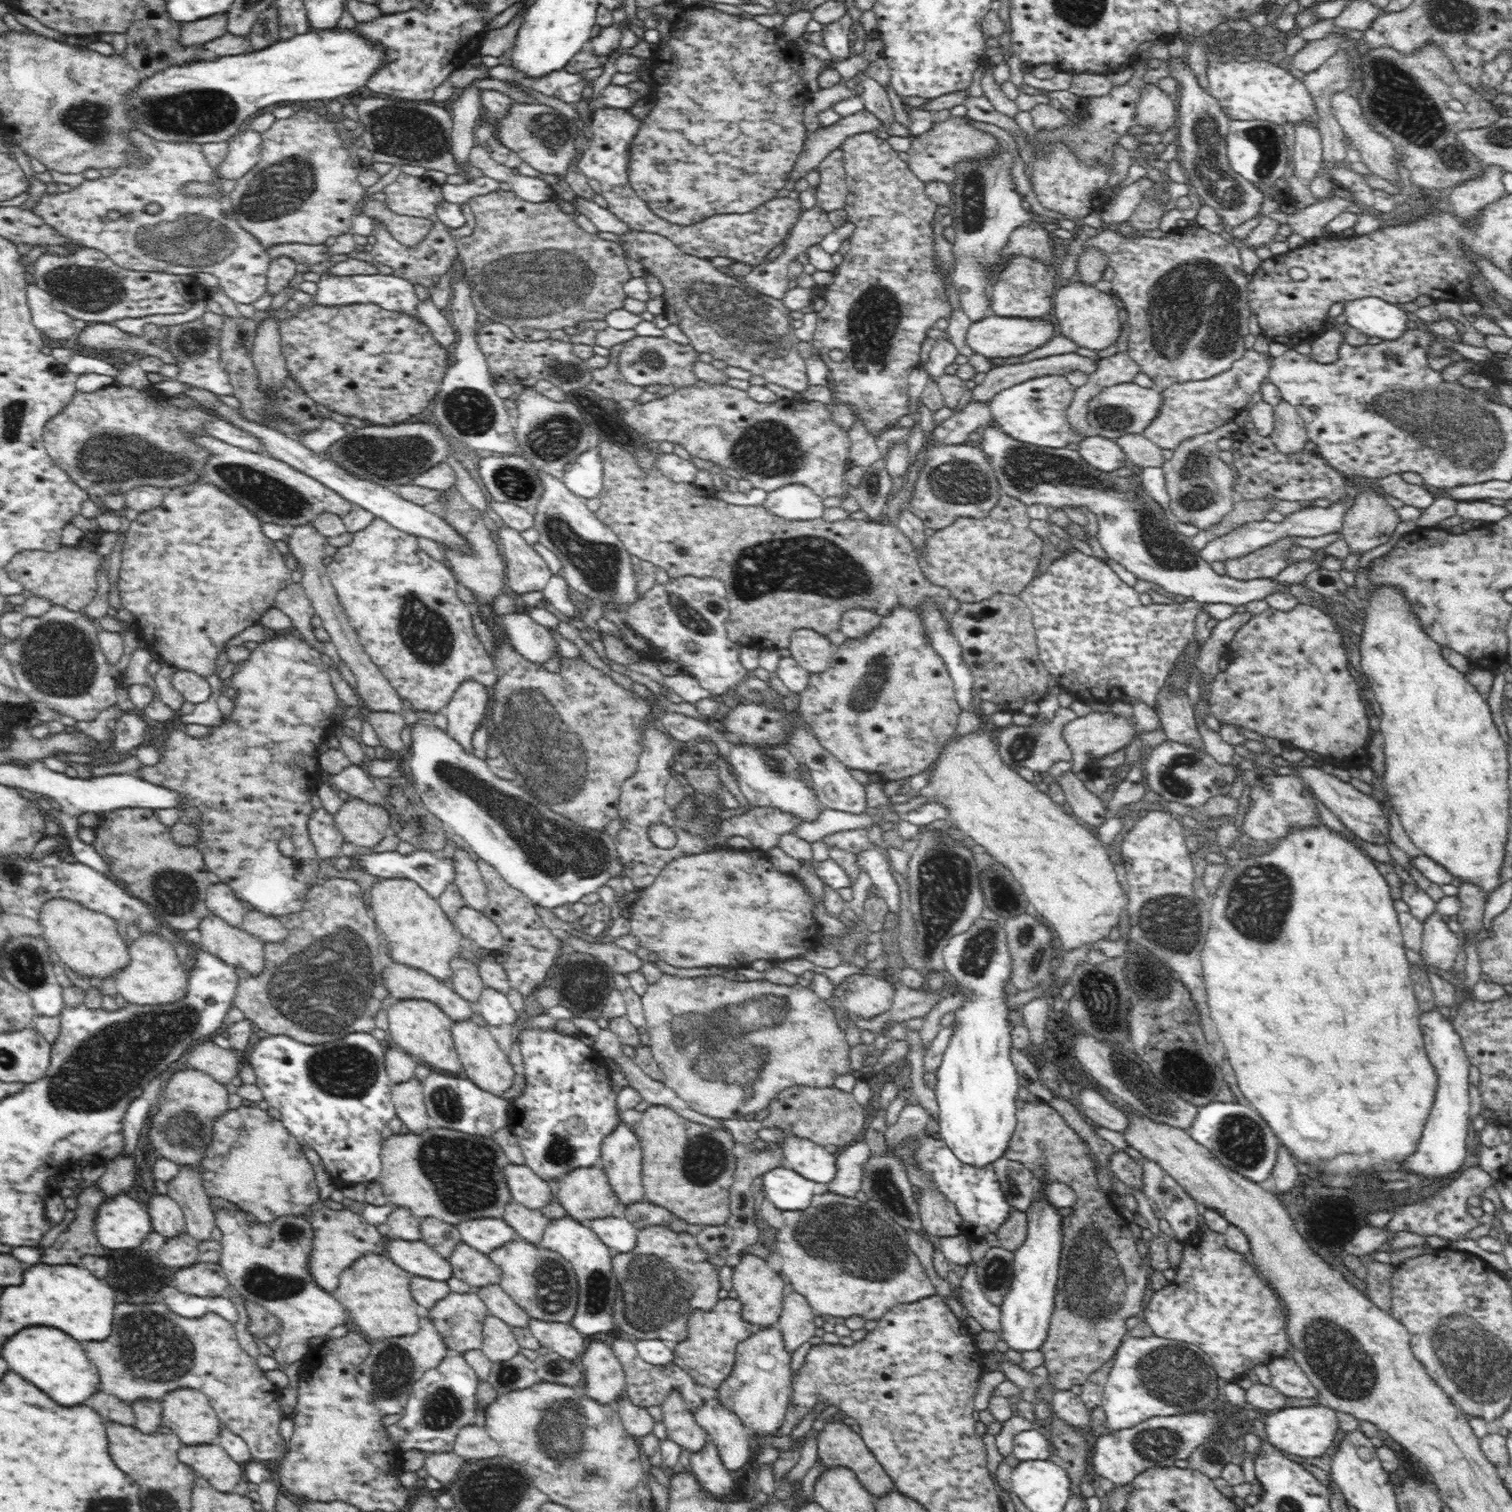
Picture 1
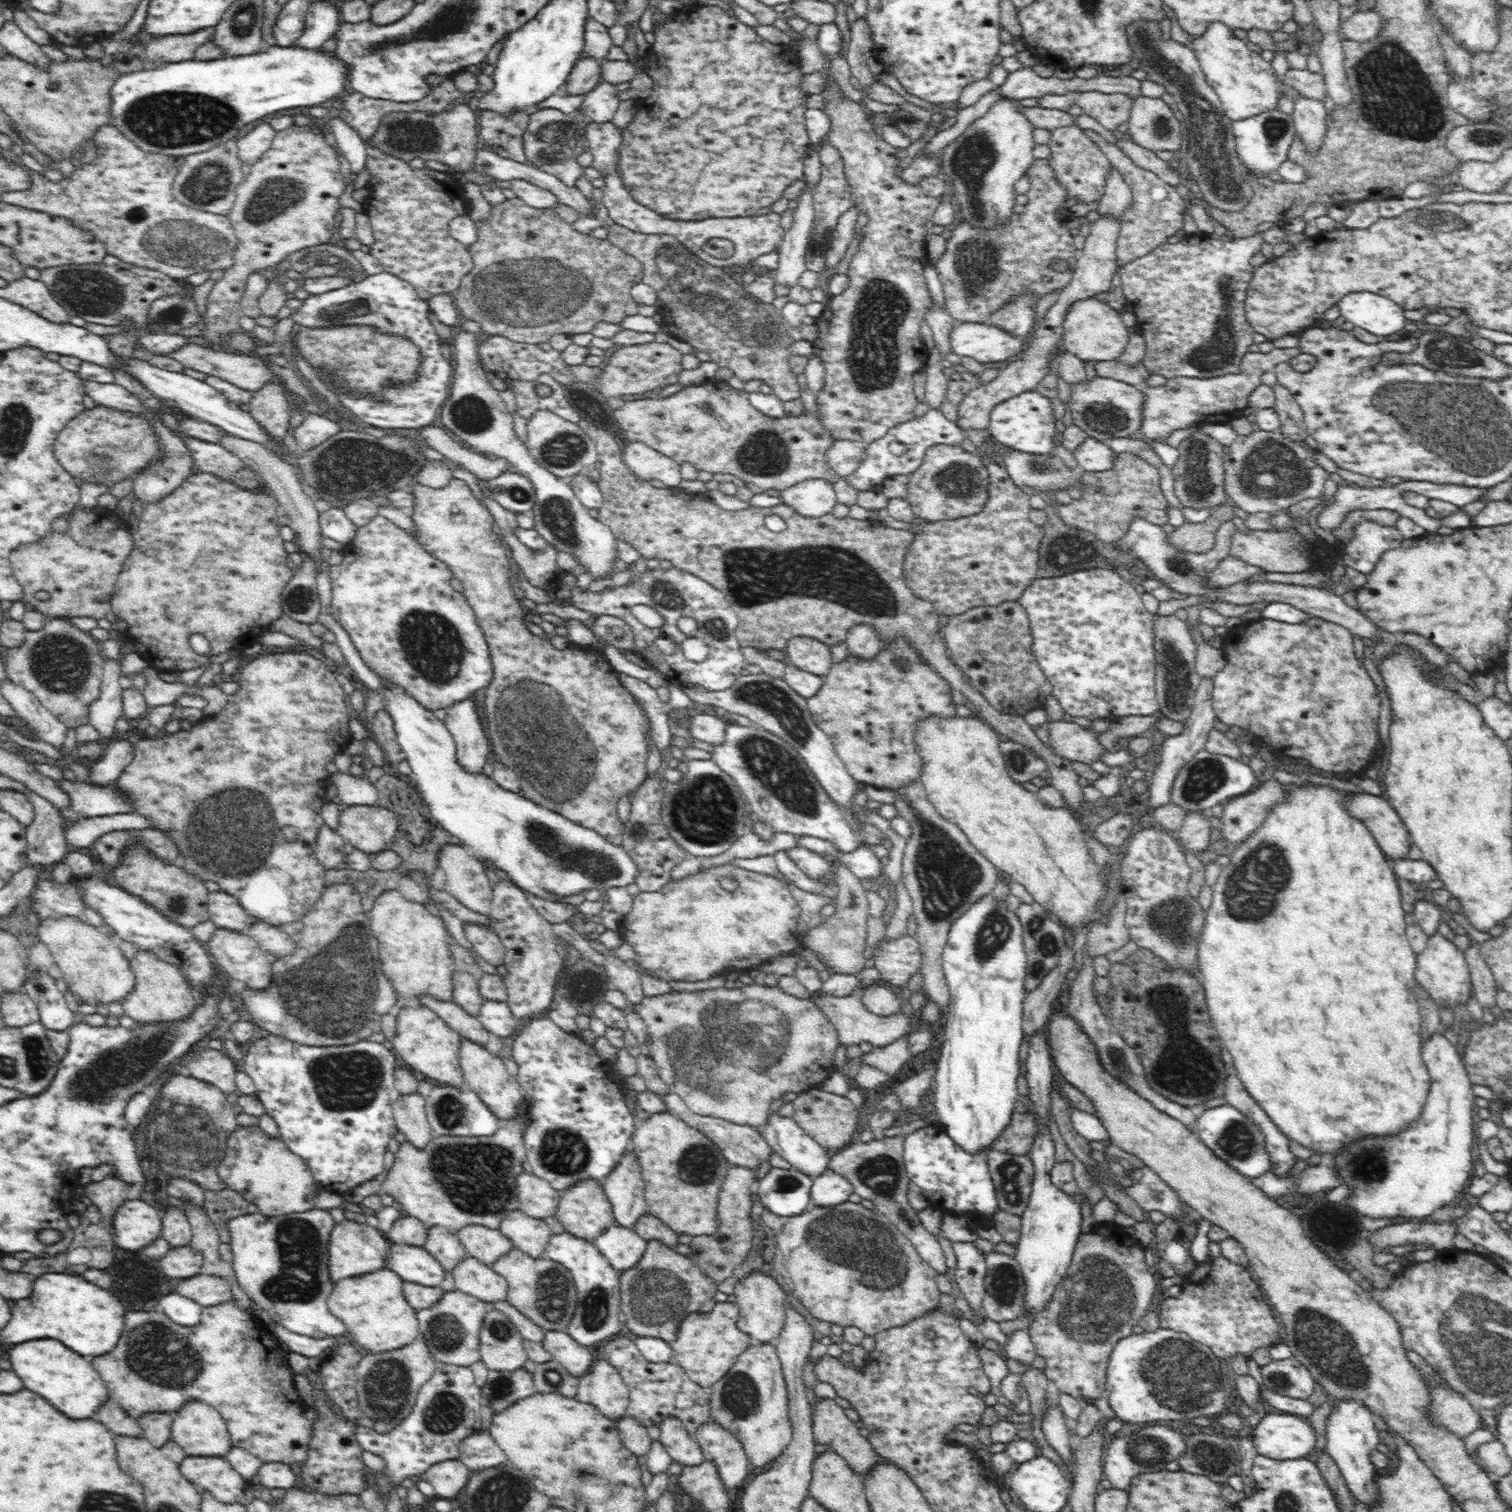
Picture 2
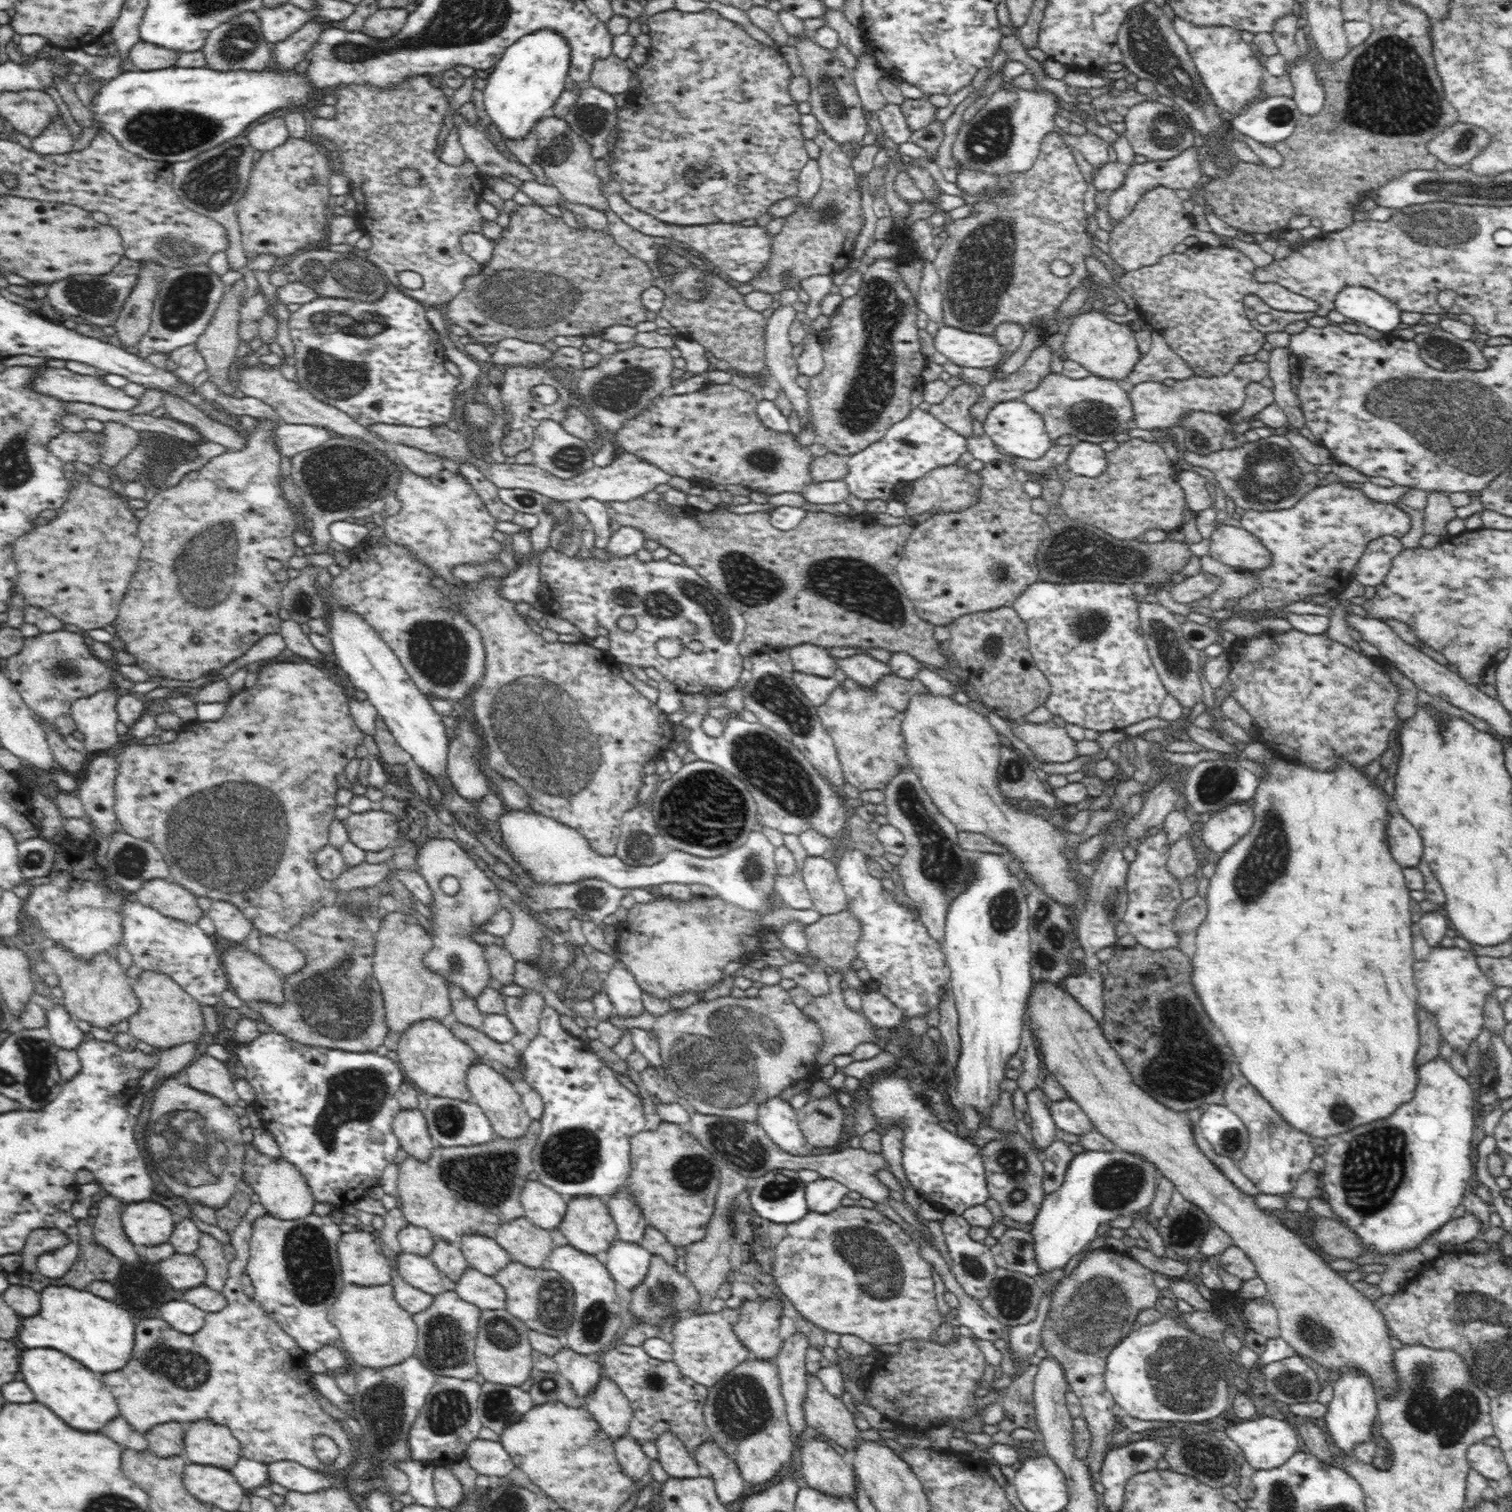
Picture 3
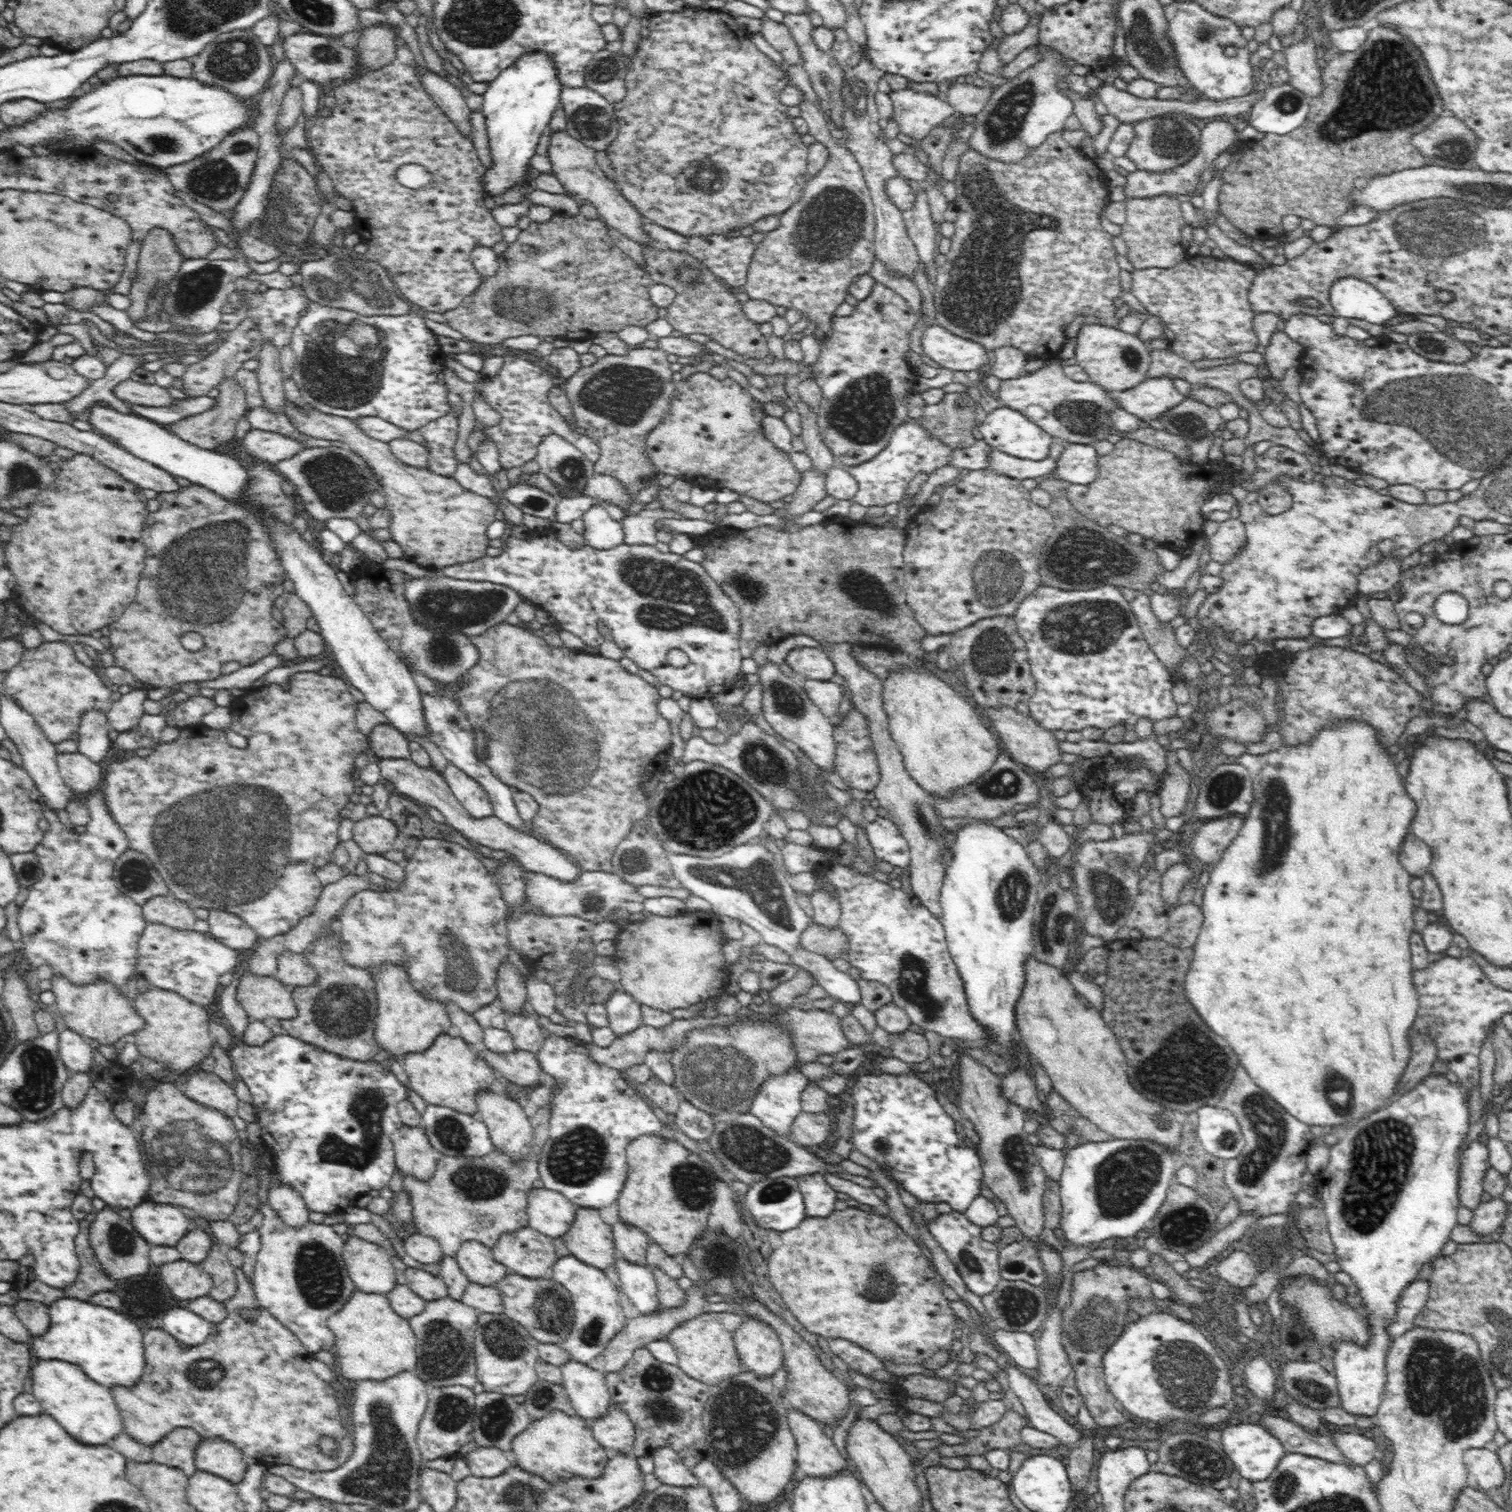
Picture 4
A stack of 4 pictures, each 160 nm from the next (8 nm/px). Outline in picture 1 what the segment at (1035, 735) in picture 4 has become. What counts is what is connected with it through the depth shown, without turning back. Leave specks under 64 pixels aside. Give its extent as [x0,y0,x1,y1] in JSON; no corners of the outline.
[1061,710,1135,777]

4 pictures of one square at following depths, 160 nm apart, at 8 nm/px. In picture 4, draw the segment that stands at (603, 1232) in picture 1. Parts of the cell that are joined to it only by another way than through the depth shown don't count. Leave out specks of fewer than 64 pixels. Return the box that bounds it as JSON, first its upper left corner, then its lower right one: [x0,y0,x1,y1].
[614,1258,662,1315]

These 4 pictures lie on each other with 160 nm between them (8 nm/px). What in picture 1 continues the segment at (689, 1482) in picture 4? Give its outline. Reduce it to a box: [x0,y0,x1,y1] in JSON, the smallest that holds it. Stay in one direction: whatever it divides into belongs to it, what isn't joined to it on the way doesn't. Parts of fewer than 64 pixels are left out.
[661,1392,709,1454]

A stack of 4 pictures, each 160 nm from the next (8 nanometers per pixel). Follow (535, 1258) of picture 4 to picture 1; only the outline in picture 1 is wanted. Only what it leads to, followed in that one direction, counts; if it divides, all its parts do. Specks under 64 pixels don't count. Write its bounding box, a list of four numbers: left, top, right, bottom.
[503,1200,549,1245]

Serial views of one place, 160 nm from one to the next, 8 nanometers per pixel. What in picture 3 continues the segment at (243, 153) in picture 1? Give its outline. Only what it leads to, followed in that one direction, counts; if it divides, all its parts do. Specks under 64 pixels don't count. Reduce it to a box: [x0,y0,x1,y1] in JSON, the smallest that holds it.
[246,116,291,153]

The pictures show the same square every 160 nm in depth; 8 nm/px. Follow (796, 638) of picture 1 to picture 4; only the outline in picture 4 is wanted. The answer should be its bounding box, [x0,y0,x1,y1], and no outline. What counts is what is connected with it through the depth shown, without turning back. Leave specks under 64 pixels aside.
[785,648,836,681]

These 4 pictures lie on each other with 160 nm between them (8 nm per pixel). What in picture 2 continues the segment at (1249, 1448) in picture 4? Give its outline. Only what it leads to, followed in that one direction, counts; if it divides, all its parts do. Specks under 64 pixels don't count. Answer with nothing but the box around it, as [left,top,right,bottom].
[1249,1413,1316,1461]

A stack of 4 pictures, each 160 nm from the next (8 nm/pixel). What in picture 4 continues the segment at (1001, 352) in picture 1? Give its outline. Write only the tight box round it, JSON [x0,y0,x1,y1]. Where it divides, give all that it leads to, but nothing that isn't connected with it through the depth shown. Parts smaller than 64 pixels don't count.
[921,325,992,372]

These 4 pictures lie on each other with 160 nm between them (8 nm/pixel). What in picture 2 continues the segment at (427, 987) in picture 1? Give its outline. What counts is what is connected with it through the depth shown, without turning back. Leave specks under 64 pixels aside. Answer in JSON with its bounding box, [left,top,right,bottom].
[423,1000,489,1046]

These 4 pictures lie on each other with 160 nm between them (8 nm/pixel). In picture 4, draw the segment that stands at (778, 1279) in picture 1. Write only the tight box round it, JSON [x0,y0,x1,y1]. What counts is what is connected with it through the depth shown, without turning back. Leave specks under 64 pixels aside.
[733,1316,783,1377]

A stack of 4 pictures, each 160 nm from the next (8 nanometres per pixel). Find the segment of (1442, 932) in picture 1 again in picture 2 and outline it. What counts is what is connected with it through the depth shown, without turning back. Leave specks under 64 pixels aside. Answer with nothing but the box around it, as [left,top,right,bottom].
[1415,930,1473,1008]

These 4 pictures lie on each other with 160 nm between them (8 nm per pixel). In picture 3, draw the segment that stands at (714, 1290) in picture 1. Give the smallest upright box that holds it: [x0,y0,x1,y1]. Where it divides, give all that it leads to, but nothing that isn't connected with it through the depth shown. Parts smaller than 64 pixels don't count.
[629,1256,700,1326]

